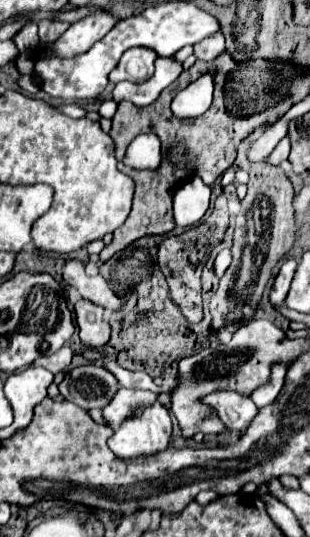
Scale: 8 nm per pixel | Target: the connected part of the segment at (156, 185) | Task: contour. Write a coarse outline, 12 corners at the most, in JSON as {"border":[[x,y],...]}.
{"border":[[119,169],[135,181],[133,207],[101,261],[147,235],[173,231],[171,199],[189,171]]}

